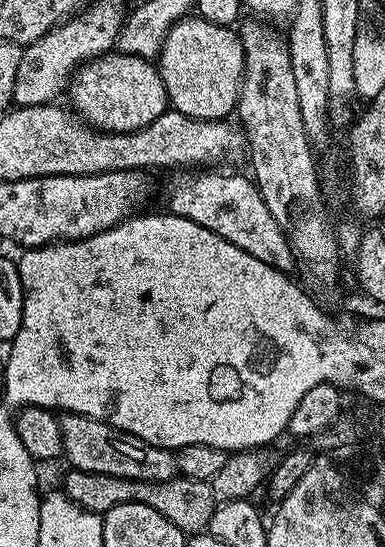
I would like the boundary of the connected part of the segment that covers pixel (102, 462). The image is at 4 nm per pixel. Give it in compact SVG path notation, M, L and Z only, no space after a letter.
M61 413L59 431L63 431L64 460L69 460L68 464L72 468L84 473L115 475L119 479L136 481L169 481L178 476L177 455L174 450L155 447L99 419L78 413Z

